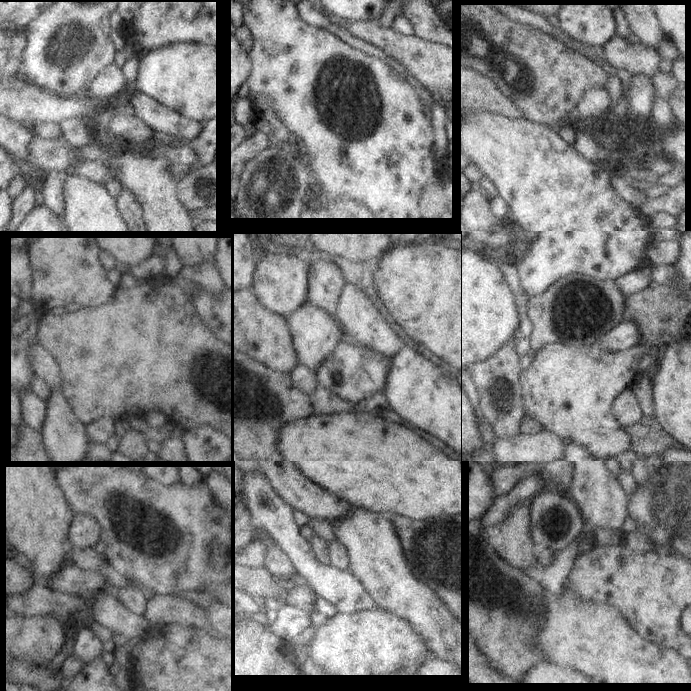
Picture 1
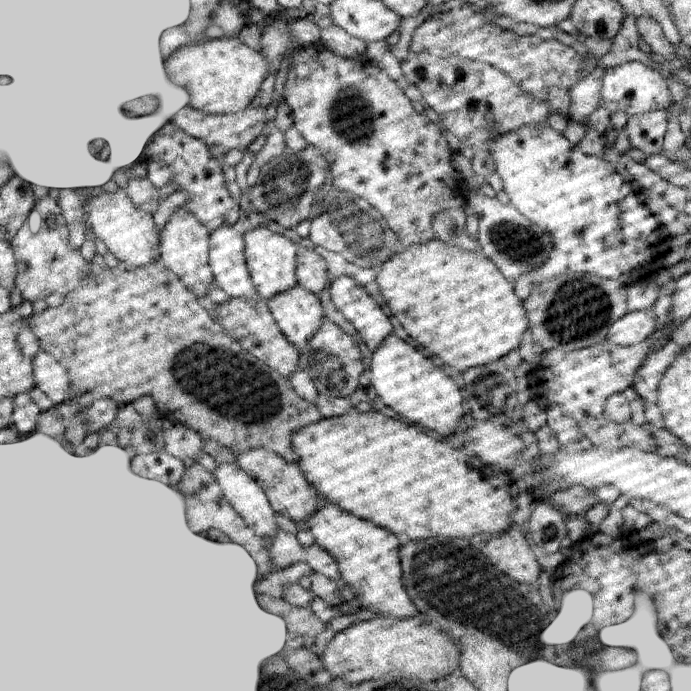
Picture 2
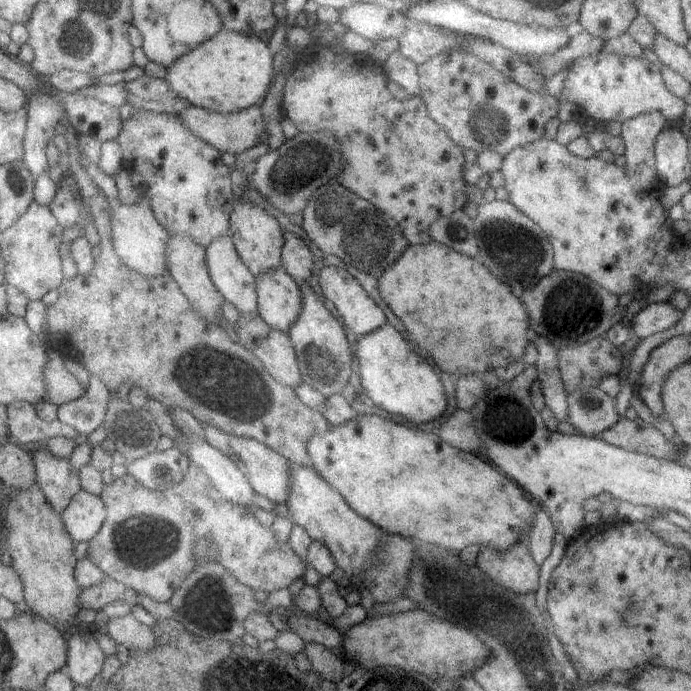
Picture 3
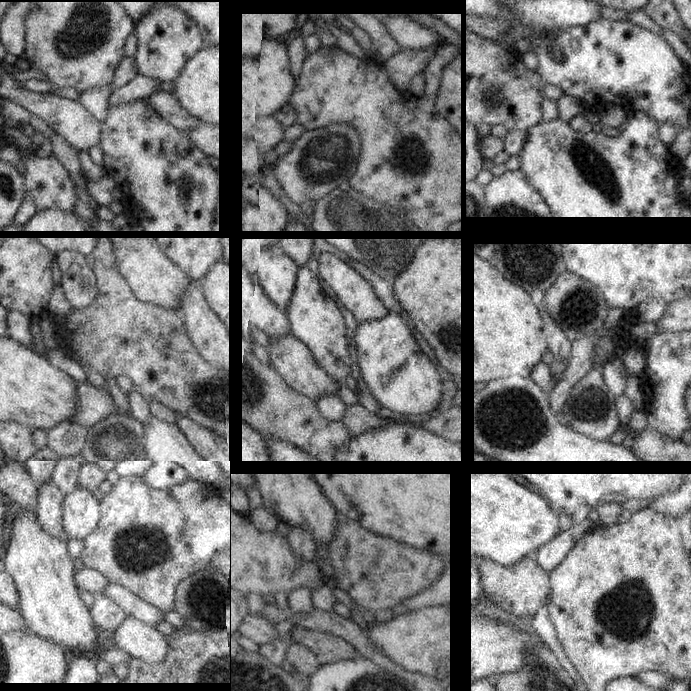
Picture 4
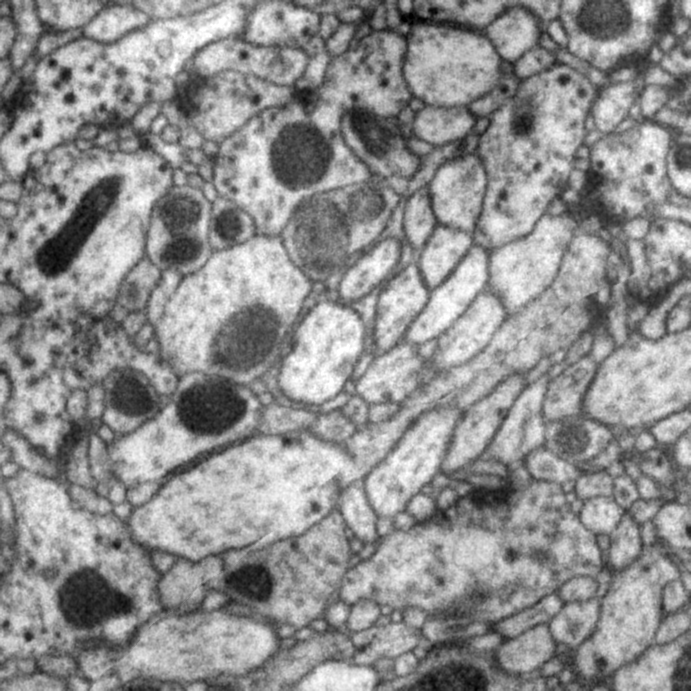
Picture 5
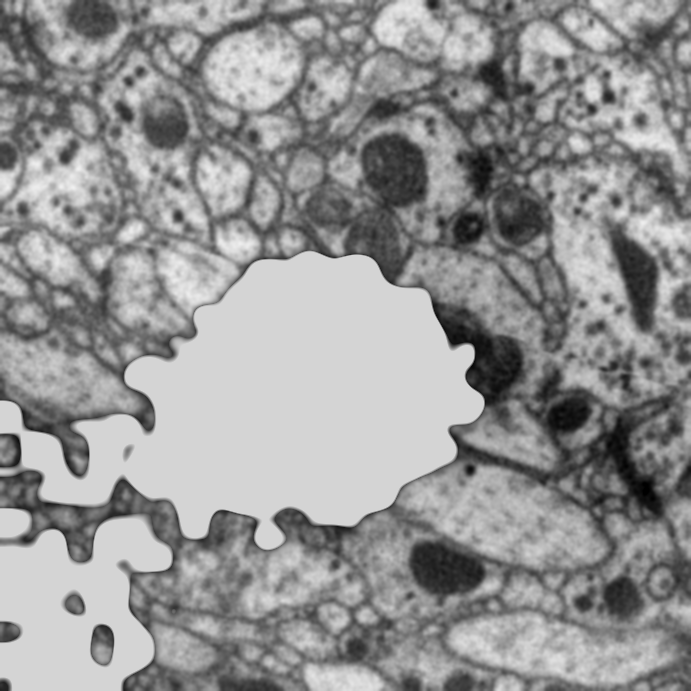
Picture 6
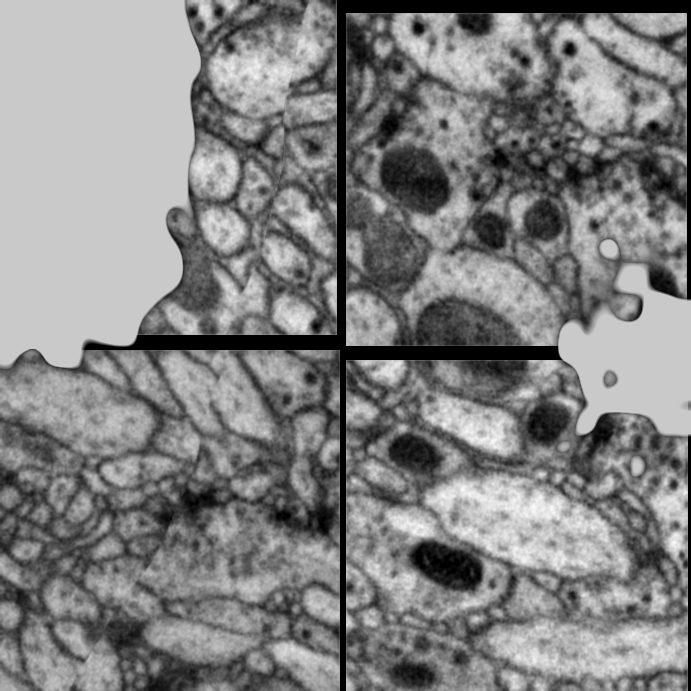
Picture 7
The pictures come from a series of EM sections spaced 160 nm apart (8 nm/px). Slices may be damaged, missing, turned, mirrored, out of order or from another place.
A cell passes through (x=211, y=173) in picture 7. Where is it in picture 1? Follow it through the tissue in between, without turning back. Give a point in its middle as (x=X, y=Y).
(x=280, y=282)

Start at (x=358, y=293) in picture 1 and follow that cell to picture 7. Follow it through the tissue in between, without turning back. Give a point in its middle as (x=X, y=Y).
(x=292, y=205)

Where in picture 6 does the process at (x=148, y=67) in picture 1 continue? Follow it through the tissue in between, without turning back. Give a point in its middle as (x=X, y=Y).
(x=253, y=68)

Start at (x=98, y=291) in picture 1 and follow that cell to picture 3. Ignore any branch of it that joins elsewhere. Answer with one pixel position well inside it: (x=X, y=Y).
(x=32, y=249)

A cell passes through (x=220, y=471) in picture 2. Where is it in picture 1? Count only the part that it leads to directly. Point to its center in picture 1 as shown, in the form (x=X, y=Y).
(x=267, y=511)

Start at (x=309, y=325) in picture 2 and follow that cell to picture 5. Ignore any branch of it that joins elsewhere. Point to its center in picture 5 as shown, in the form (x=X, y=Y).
(x=445, y=248)

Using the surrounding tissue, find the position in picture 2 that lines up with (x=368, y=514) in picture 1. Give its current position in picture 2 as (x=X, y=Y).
(x=364, y=530)

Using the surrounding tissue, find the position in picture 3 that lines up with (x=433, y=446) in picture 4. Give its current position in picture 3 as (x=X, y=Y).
(x=423, y=449)

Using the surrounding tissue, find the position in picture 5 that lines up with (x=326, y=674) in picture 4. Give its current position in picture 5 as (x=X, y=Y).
(x=343, y=680)

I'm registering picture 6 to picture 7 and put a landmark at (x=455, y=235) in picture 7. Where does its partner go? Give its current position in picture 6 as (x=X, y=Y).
(x=444, y=235)

